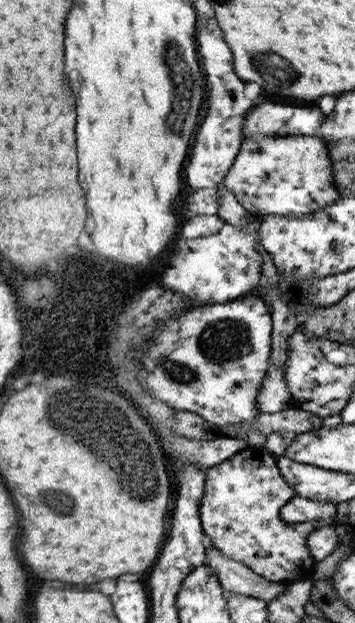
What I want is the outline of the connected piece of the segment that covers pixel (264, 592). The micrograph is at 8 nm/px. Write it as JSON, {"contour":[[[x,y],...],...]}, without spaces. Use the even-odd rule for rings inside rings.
{"contour":[[[205,543],[208,564],[206,567],[218,572],[220,584],[224,588],[227,600],[231,594],[241,594],[263,601],[271,601],[288,588],[288,583],[278,583],[266,580],[250,568],[232,560],[214,545]]]}

